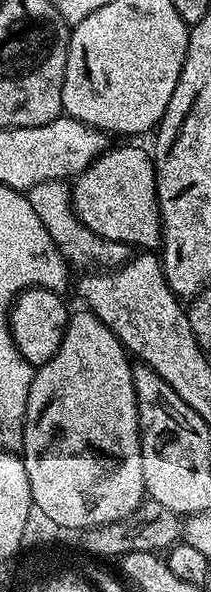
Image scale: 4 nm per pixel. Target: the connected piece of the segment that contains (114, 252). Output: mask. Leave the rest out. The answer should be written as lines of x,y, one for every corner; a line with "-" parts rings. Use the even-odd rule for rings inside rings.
63,181
43,182
35,186
33,190
27,191
27,195
30,204
34,204
34,210
41,217
42,224
46,224
54,244
64,253
65,259
73,267
115,268
128,261
130,251
128,251
127,241
115,242
109,238
103,238
80,223
80,217
72,209
72,191

